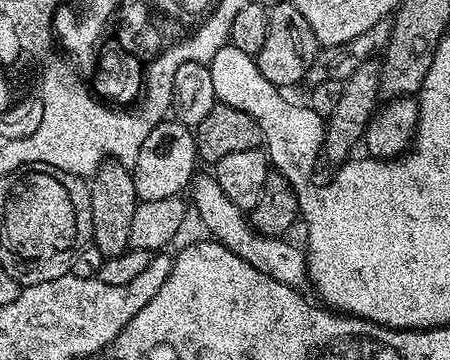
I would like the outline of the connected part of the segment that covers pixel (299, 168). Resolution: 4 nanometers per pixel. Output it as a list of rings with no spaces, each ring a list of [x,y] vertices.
[[[234,45],[221,47],[213,55],[208,67],[218,103],[246,112],[258,121],[267,159],[273,169],[288,180],[297,198],[299,215],[302,216],[306,212],[306,200],[314,200],[318,192],[326,192],[325,182],[311,180],[318,156],[320,160],[325,147],[325,119],[309,105],[288,102],[283,97],[283,91],[260,72],[257,59]]]

